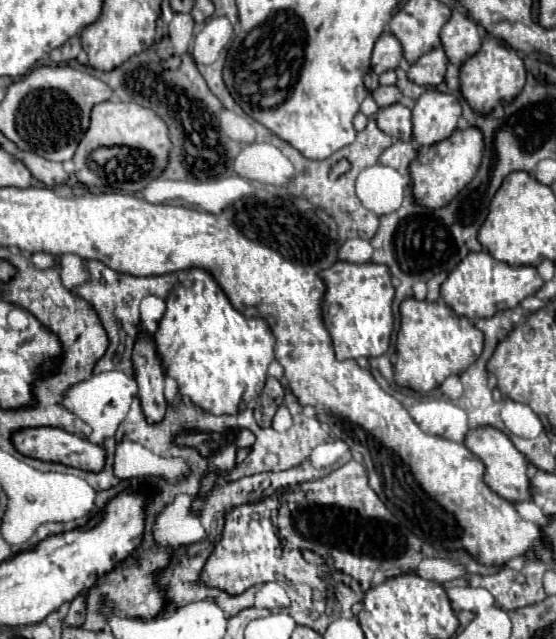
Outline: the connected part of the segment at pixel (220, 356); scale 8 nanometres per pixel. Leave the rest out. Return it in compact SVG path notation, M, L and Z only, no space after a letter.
M191 268L183 284L179 282L177 288L169 292L167 312L163 314L153 338L157 354L165 362L169 376L177 380L181 394L189 396L195 406L203 408L209 414L235 414L237 410L243 410L263 390L267 368L275 358L275 336L267 320L259 316L247 318L245 314L235 310L217 280L203 268Z

